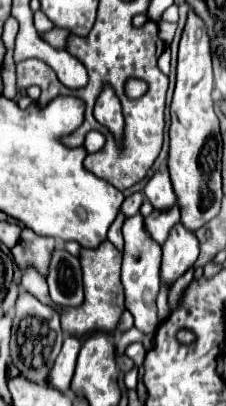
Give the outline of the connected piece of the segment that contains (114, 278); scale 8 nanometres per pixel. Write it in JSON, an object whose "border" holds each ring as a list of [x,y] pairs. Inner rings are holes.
{"border":[[[106,239],[98,249],[80,249],[82,281],[84,281],[84,303],[80,307],[64,307],[62,311],[62,329],[66,335],[84,335],[92,329],[112,331],[124,313],[124,289],[120,283],[120,263],[122,253]]]}

